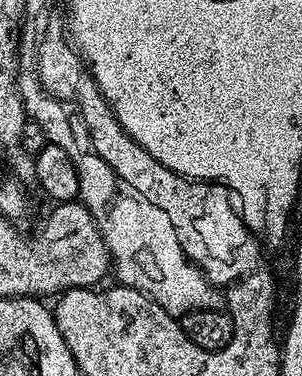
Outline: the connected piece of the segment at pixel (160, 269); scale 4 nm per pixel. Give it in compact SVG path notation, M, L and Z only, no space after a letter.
M92 158L90 160L84 160L83 168L78 170L77 173L79 174L79 186L81 187L79 193L80 203L84 204L87 211L89 211L94 218L100 217L100 212L105 216L109 216L113 210L121 220L133 220L137 216L138 224L135 225L134 228L129 224L117 224L113 228L113 237L110 235L107 240L110 249L112 249L111 272L114 277L117 275L116 283L126 288L134 288L137 291L141 291L148 299L156 302L163 310L169 312L170 315L176 318L181 318L188 312L208 309L211 304L211 302L209 302L210 281L196 264L187 259L184 250L181 248L181 243L172 241L166 237L161 238L158 244L149 244L148 222L150 223L151 220L150 205L144 202L137 203L131 198L117 198L114 194L117 183L114 183L113 176L104 171L103 166L97 164L97 161Z

